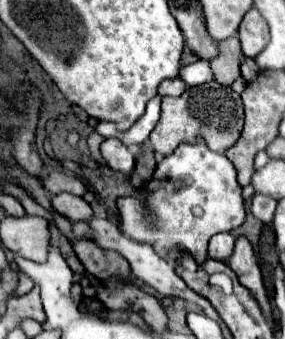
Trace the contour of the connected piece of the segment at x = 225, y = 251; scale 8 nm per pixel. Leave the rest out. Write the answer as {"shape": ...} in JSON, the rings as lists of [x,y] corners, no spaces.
{"shape":[[[220,232],[216,236],[210,238],[210,246],[208,246],[208,254],[214,260],[222,260],[226,262],[234,250],[234,242],[236,238],[230,232]]]}

